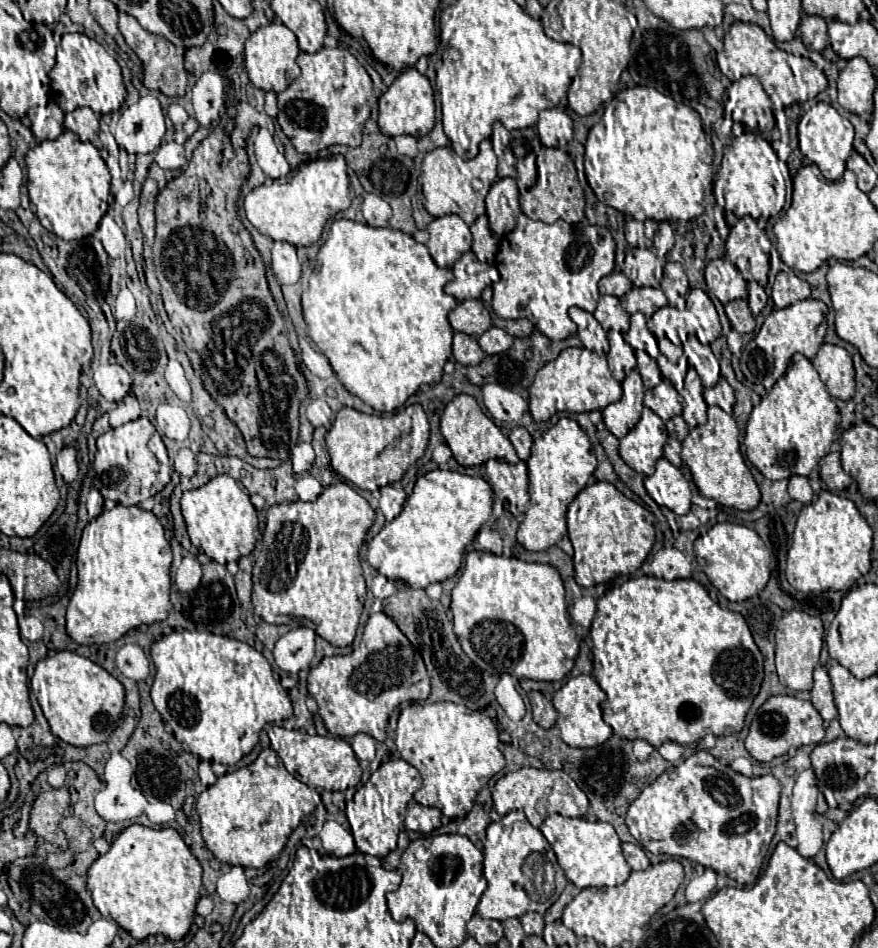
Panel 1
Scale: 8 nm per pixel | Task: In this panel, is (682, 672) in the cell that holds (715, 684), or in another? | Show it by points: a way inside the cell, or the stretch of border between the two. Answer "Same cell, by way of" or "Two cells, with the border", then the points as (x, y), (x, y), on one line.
Same cell, by way of (688, 680)

